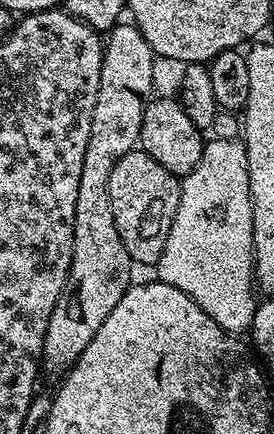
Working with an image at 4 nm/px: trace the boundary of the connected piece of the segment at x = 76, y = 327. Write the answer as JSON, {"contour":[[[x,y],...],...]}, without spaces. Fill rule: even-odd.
{"contour":[[[118,23],[108,30],[103,41],[105,54],[99,75],[99,91],[95,95],[95,111],[91,119],[91,139],[87,139],[87,155],[83,155],[83,175],[79,175],[79,200],[75,202],[75,235],[71,251],[71,271],[69,283],[61,294],[59,303],[51,311],[51,323],[47,323],[47,335],[43,339],[41,364],[44,372],[64,374],[83,355],[87,343],[95,339],[95,331],[103,327],[103,319],[115,311],[115,303],[123,299],[134,280],[135,262],[130,257],[127,247],[123,247],[123,239],[119,239],[119,230],[115,228],[115,215],[111,215],[111,195],[107,191],[107,183],[111,179],[111,170],[123,155],[138,148],[141,139],[143,111],[154,96],[153,61],[155,54],[147,39],[132,23]]]}

